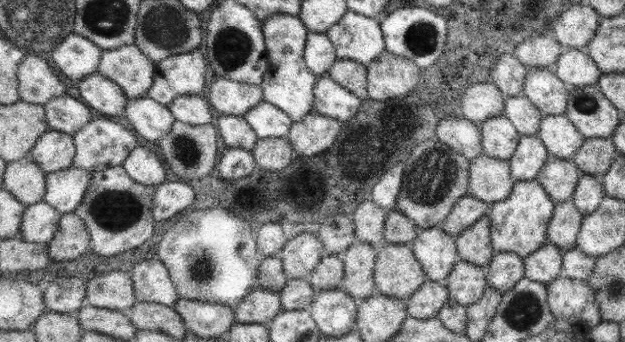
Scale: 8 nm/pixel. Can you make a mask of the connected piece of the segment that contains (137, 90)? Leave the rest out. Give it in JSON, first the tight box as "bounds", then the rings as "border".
{"bounds":[98,43,157,99],"border":[[[135,43],[103,50],[98,73],[119,83],[129,99],[148,96],[157,74],[152,59]]]}

